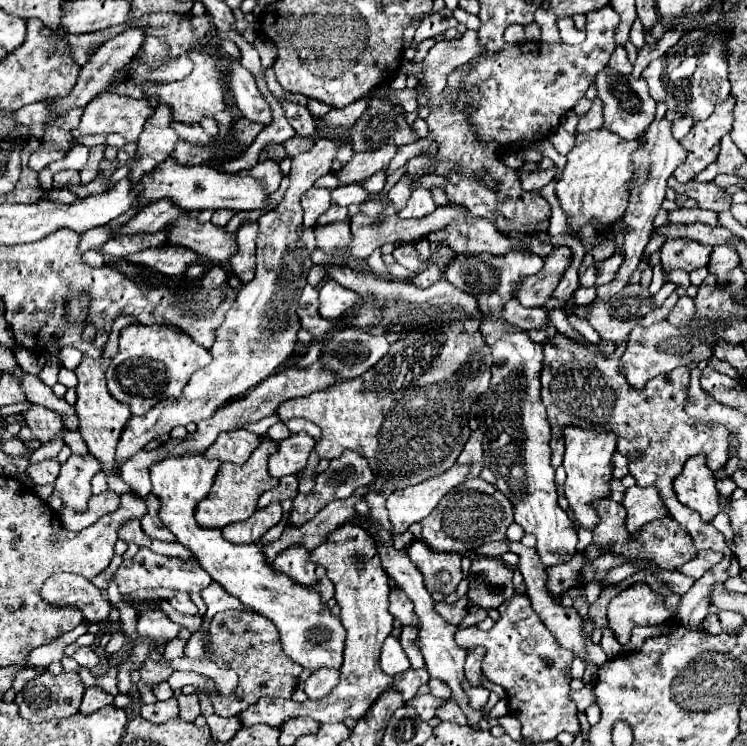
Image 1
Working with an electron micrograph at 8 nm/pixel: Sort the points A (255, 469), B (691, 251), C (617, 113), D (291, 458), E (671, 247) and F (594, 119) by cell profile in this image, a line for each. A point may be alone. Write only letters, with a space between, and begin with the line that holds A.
A
B E
C
D
F

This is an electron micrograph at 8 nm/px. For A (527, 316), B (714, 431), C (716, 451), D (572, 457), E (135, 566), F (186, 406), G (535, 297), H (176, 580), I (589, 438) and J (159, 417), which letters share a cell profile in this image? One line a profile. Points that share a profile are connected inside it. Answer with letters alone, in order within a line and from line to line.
A
B C
D I
E H
F J
G

